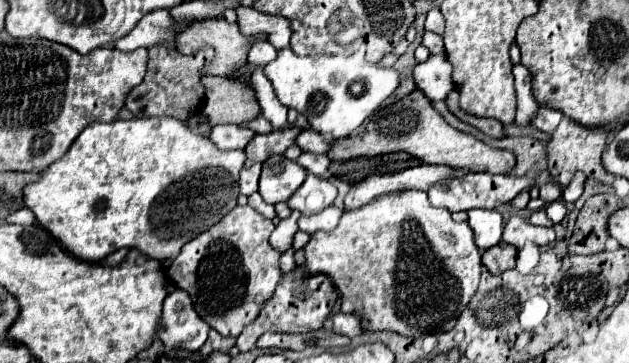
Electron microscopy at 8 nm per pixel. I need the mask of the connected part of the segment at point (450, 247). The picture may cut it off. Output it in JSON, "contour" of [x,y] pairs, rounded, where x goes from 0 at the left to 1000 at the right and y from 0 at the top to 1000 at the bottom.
{"contour":[[[645,523],[645,529],[630,529],[630,534],[614,534],[614,540],[604,540],[591,556],[585,556],[582,567],[576,573],[566,573],[566,579],[550,579],[541,601],[541,617],[534,623],[531,639],[502,639],[493,650],[493,667],[486,672],[483,683],[483,700],[486,700],[486,716],[483,716],[483,738],[490,755],[502,760],[502,755],[515,755],[521,760],[531,788],[537,793],[541,804],[541,826],[544,826],[544,860],[550,865],[563,865],[572,876],[576,887],[576,909],[582,915],[598,915],[598,909],[614,909],[614,915],[630,915],[630,920],[642,920],[642,926],[652,926],[652,931],[671,931],[671,926],[680,926],[680,920],[700,920],[700,915],[712,915],[725,876],[731,871],[731,860],[741,848],[741,837],[747,832],[750,810],[757,804],[760,793],[760,777],[763,777],[763,694],[760,694],[760,678],[754,667],[754,645],[750,645],[750,628],[744,623],[744,612],[722,612],[715,584],[712,579],[700,579],[700,573],[687,573],[680,562],[680,545],[677,545],[677,529],[671,523]]]}

